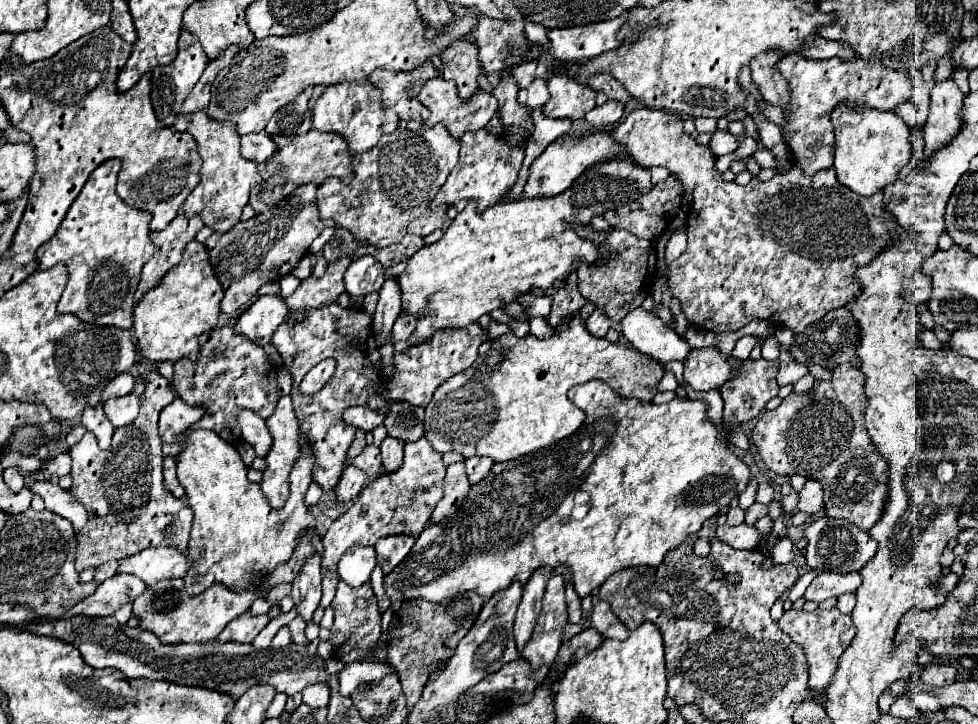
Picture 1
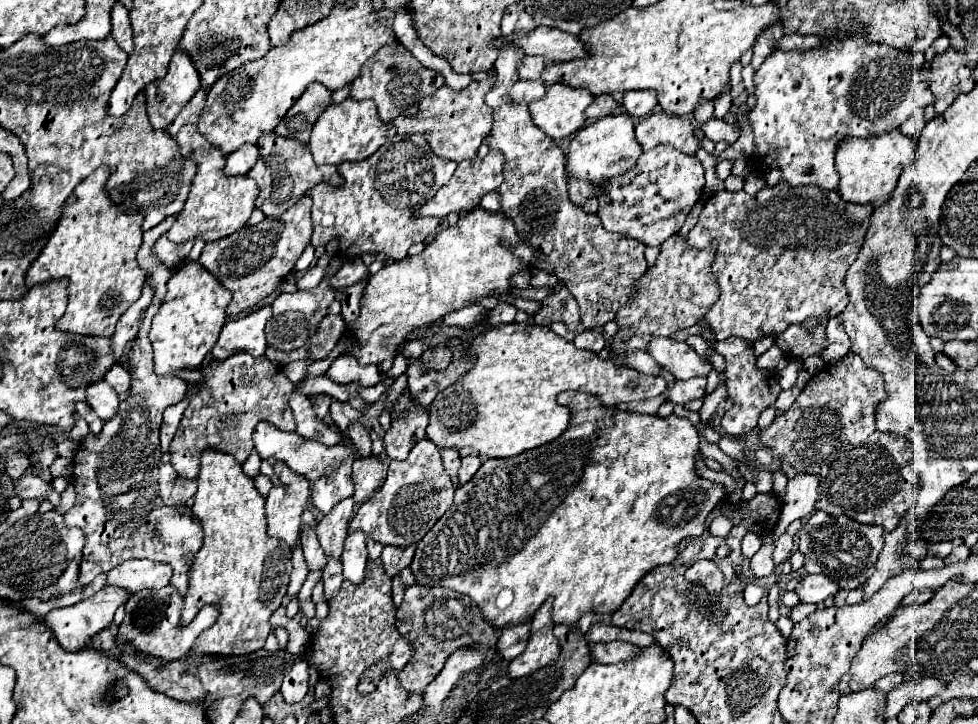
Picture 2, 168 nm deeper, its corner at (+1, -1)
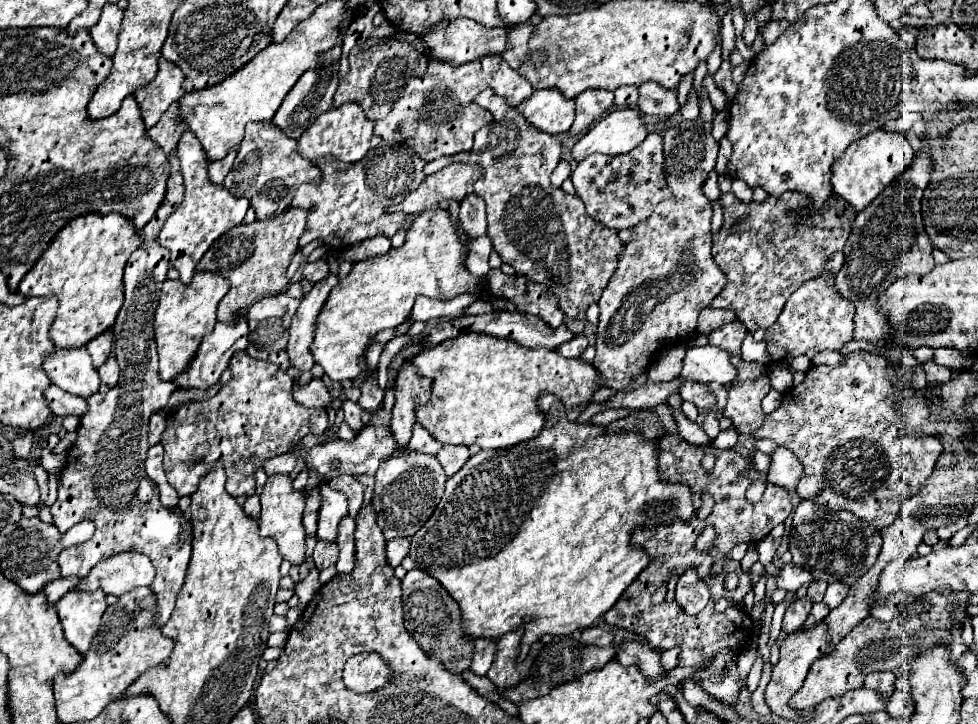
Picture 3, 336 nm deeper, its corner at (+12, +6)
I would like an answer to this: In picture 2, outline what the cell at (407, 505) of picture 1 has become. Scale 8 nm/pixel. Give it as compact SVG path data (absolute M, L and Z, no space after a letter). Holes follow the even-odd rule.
M421 439L409 451L405 461L389 463L385 483L357 509L355 517L349 521L347 533L363 531L367 537L381 545L415 545L443 517L451 503L453 487L449 475L445 473L439 447L429 439Z

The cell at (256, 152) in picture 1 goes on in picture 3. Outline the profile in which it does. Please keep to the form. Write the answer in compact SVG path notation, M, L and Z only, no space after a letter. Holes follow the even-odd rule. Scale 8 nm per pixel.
M236 150L228 152L228 156L224 156L222 160L214 160L214 162L208 164L208 176L210 176L210 180L212 180L214 184L222 184L222 182L224 182L226 174L228 174L230 168L232 168L234 156L236 156Z

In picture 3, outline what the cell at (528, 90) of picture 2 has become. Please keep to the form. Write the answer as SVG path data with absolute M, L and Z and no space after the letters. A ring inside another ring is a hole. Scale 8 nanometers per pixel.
M488 54L480 60L472 60L472 64L462 66L454 66L442 60L430 60L426 74L408 80L402 98L394 102L386 118L376 122L374 132L386 142L410 144L424 162L432 162L440 156L458 152L470 152L474 132L493 121L488 110L474 104L476 94L480 94L484 88L496 90L496 94L506 98L510 106L518 106L534 92L528 80L520 78L518 72L512 70L500 54Z

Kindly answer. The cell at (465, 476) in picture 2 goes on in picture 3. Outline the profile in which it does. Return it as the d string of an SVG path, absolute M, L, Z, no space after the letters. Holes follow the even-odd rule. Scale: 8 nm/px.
M442 446L438 450L438 460L446 472L446 476L454 476L470 458L470 452L466 446Z

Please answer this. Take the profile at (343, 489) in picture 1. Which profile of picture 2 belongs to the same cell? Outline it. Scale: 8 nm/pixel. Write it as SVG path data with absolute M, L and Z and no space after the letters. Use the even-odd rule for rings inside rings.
M353 497L341 499L317 525L317 537L319 537L319 543L325 555L337 555L337 559L341 557L343 541L347 537L347 523L353 513L353 505L355 505Z

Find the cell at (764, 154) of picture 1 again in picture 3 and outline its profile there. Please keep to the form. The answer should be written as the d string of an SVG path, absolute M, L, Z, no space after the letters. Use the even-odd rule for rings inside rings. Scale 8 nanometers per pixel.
M676 120L664 134L664 178L672 190L672 198L662 200L650 218L632 228L632 240L626 242L624 252L618 260L618 270L614 272L608 288L604 290L600 306L600 322L596 334L596 358L592 366L598 372L600 386L614 390L624 390L634 378L646 372L648 364L656 360L656 352L680 342L696 332L700 310L708 308L710 302L720 294L726 284L726 274L714 262L710 254L712 234L710 218L712 204L704 196L702 186L708 174L716 166L718 142L712 138L712 124L704 120Z

